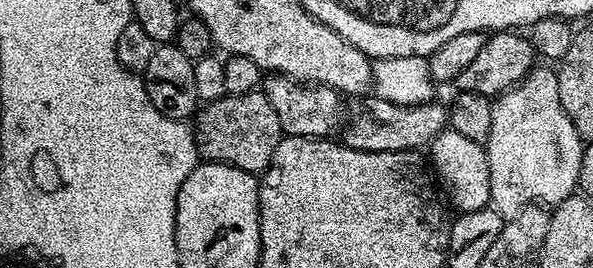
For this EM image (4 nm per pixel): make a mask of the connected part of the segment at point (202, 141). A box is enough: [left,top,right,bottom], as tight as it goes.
[192,89,284,176]

